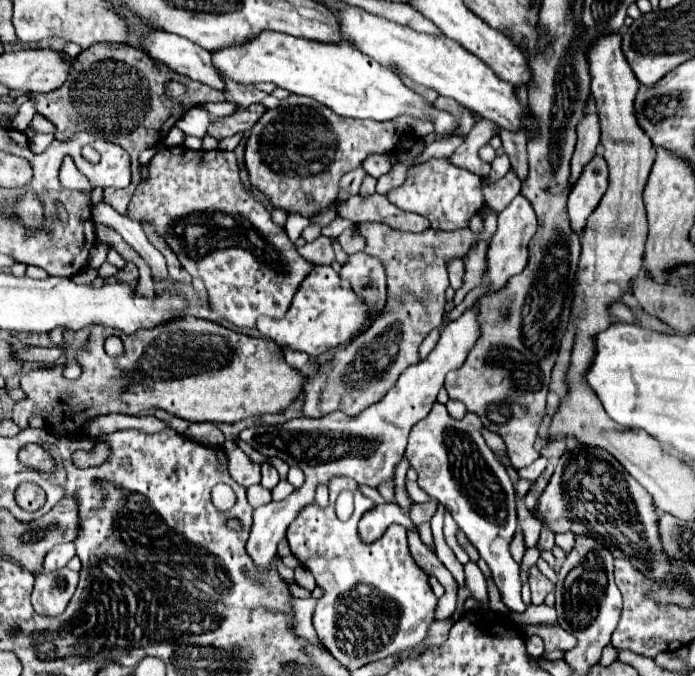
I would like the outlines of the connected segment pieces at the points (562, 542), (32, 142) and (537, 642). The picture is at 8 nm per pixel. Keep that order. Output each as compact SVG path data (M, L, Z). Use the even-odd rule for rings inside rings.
M557 533L555 535L555 543L565 551L565 553L569 553L571 549L573 549L573 545L575 545L575 535L573 533Z
M35 135L29 139L29 147L33 153L43 153L53 141L53 135Z
M537 635L527 639L526 640L526 649L527 649L527 652L531 656L536 657L536 658L541 657L542 653L544 652L543 640Z

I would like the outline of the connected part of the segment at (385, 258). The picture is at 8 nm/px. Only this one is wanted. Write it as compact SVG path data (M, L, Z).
M487 215L483 219L483 231L473 233L471 229L461 229L461 231L437 231L437 229L427 229L421 233L401 233L391 229L389 225L383 223L361 223L357 225L357 231L367 239L365 253L371 257L377 257L385 263L387 269L387 307L385 313L353 343L347 347L339 349L331 361L325 361L315 375L307 377L303 383L303 417L317 419L321 415L329 415L333 411L343 411L345 415L357 415L365 407L381 401L385 393L397 383L399 375L409 367L419 361L419 345L421 341L441 325L443 313L445 313L445 289L449 287L449 277L447 277L447 263L451 259L463 259L473 241L479 239L491 239L495 233L497 217Z

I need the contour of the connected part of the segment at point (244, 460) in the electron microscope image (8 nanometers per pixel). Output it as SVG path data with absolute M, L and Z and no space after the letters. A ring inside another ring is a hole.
M225 441L223 451L227 453L229 459L229 473L239 485L251 487L261 481L261 471L257 463L253 463L233 441Z

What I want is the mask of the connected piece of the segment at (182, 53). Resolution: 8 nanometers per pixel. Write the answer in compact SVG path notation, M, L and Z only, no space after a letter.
M163 31L145 35L143 41L149 57L169 65L169 69L187 75L193 81L201 81L213 89L225 91L225 81L213 69L211 53L197 47L197 43Z

